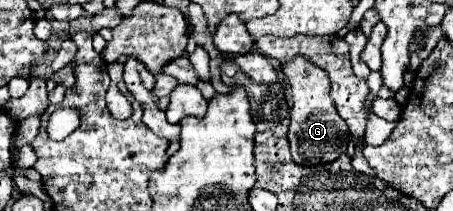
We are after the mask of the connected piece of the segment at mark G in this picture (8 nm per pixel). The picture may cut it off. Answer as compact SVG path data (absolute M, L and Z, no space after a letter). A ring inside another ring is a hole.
M292 58L290 62L282 62L282 74L288 80L292 92L292 108L290 108L290 150L292 158L300 166L316 166L322 162L334 162L348 148L348 126L342 122L336 112L334 102L330 100L330 82L328 74L320 70L320 66L310 64L308 58Z

